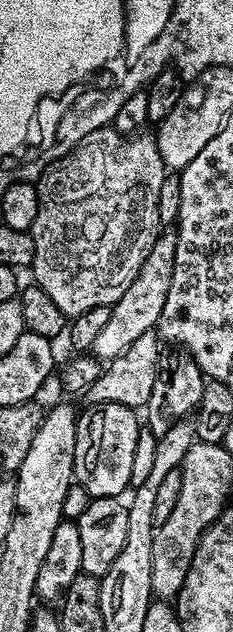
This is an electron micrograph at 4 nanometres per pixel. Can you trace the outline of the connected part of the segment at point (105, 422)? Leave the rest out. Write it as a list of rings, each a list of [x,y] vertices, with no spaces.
[[[104,403],[93,408],[90,416],[78,424],[74,478],[89,495],[96,499],[113,499],[130,487],[132,456],[140,430],[140,415],[133,407]]]

